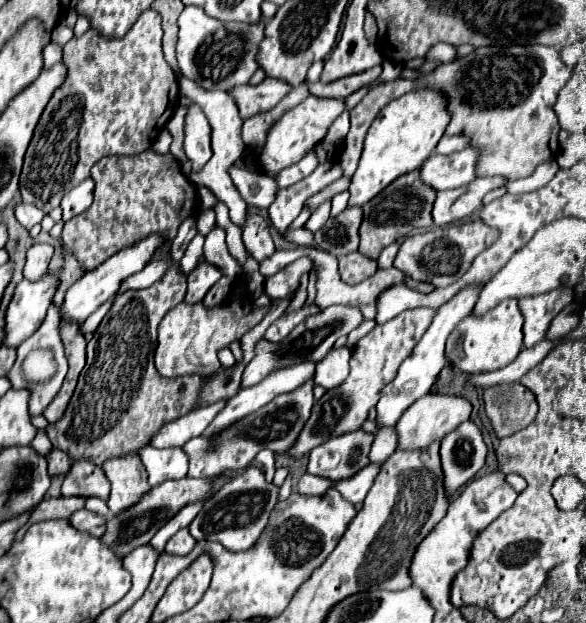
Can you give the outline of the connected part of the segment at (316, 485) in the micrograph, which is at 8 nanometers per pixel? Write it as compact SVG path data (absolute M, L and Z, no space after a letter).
M304 474L300 478L300 482L296 484L296 490L300 494L310 494L310 496L322 496L324 492L328 492L328 488L332 486L332 480L316 476L316 474Z

